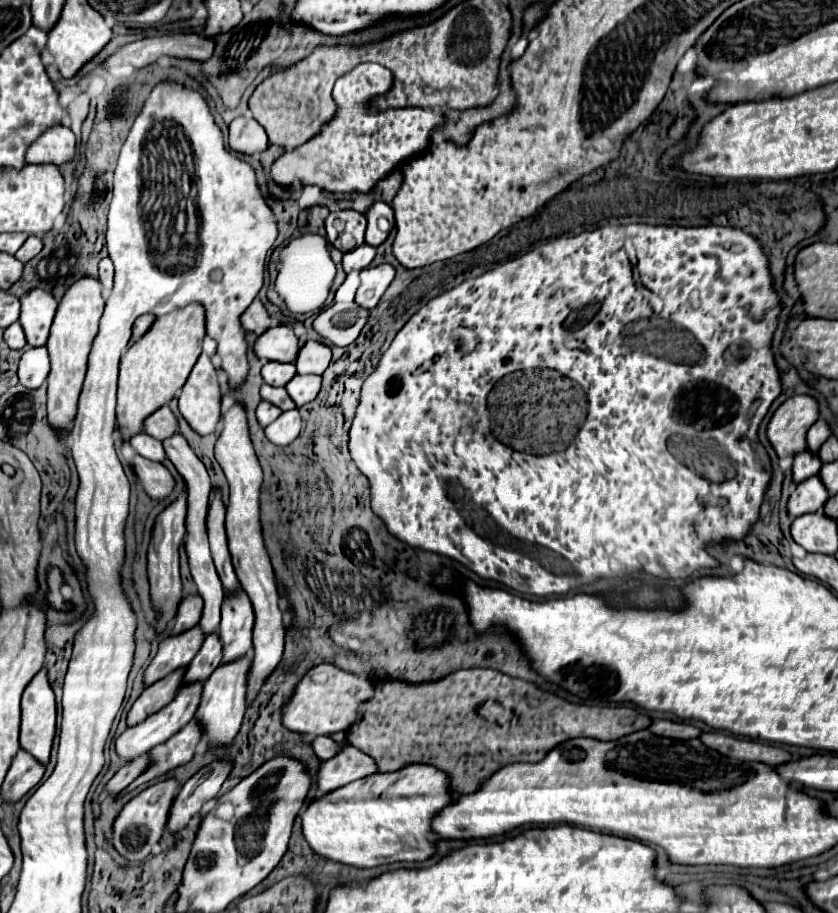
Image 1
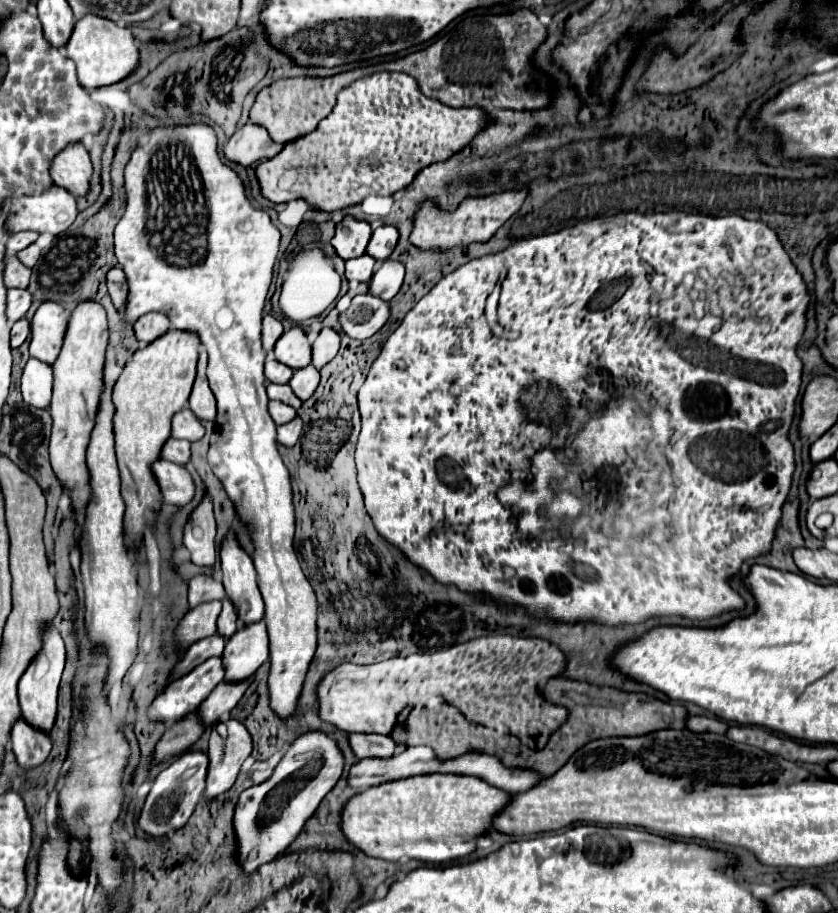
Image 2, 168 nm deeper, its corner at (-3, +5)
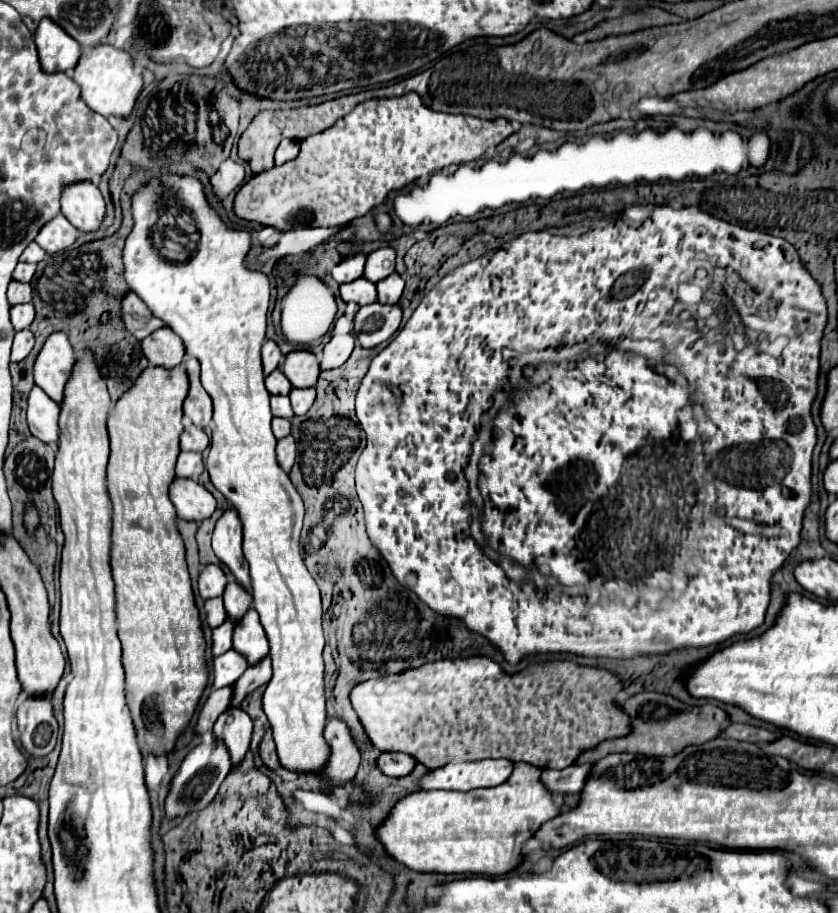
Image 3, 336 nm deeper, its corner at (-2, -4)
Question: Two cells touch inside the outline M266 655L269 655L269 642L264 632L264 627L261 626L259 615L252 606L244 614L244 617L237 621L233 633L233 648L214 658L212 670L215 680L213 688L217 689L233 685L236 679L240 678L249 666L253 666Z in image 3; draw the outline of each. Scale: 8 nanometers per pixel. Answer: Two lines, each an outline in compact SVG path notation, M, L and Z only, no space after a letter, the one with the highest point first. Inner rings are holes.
M253 606L237 621L233 633L233 647L246 656L249 666L269 655L269 642Z
M234 647L224 652L224 654L220 654L220 656L214 658L213 662L212 670L215 675L213 688L233 685L248 667L246 656L240 654L240 651L234 650Z

